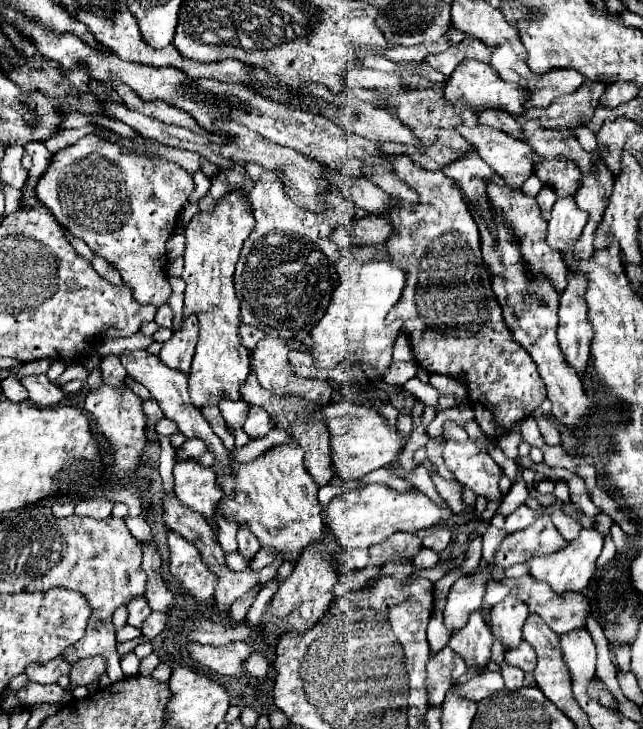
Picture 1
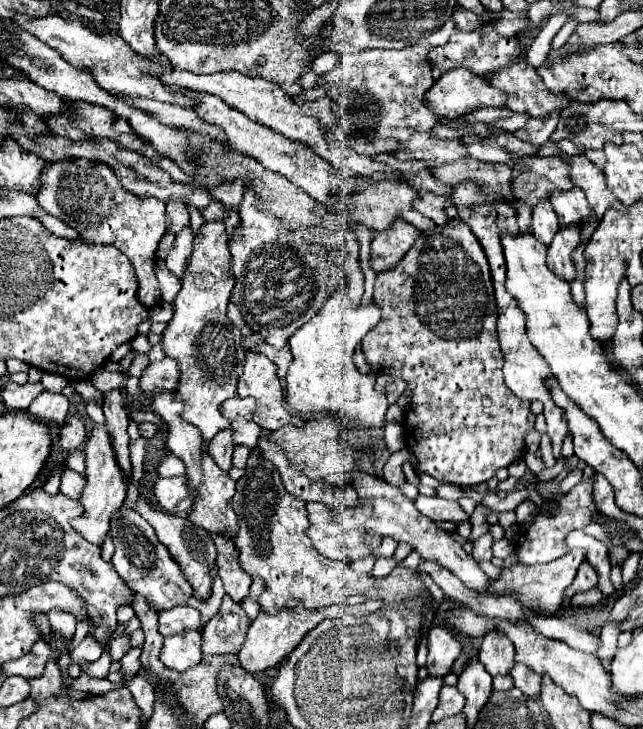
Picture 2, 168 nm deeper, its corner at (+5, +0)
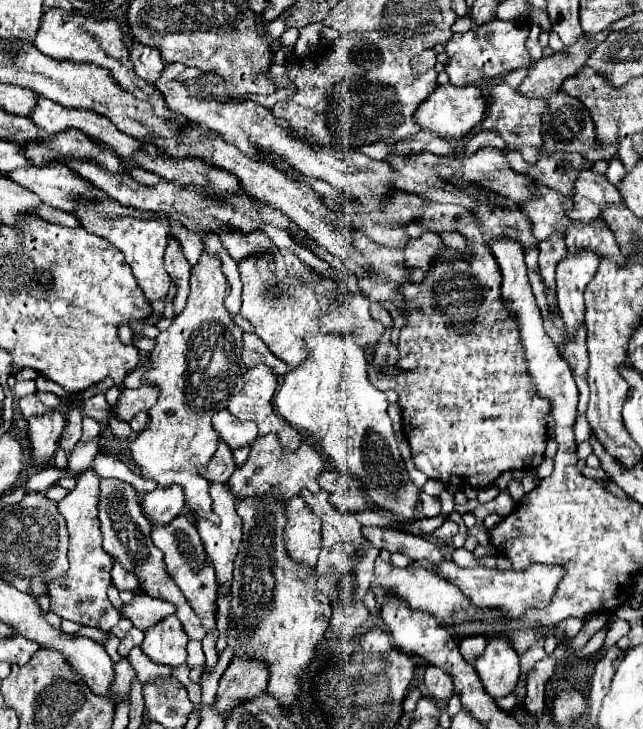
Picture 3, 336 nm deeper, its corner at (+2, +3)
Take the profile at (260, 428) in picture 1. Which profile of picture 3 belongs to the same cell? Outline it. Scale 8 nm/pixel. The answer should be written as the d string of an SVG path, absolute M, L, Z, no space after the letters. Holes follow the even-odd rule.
M228 409L218 411L216 417L212 417L212 425L216 427L220 439L228 443L230 449L252 445L252 441L258 435L256 423L252 423L252 421L240 421L232 413L228 413Z

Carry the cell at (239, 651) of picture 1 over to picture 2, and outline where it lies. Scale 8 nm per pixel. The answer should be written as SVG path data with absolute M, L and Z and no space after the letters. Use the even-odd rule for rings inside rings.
M181 632L177 636L165 636L159 660L167 668L173 668L173 670L179 670L179 672L183 672L183 670L199 664L201 662L201 632Z

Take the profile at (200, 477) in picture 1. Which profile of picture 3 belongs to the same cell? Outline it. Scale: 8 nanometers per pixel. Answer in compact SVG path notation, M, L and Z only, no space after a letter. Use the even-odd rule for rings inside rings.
M180 485L158 487L144 495L144 509L156 523L170 523L184 509L184 489Z

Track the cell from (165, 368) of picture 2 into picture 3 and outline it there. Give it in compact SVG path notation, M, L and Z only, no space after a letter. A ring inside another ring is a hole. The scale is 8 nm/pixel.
M142 385L140 389L124 389L116 407L114 417L122 421L130 421L136 413L148 411L160 397L160 389L156 385Z

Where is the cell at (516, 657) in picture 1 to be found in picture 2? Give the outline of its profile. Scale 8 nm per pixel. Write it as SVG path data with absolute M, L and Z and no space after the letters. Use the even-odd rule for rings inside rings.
M515 664L513 670L511 670L511 676L513 676L515 686L527 698L539 696L539 692L541 692L541 676L537 672L533 672L531 668L525 668L525 664Z

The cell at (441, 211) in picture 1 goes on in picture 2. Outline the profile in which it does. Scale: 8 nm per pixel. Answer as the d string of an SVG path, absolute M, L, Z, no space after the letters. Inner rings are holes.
M455 208L447 210L451 216L451 222L445 226L435 226L429 232L423 232L415 246L405 254L405 260L401 260L399 266L395 266L393 270L381 272L377 274L377 282L375 282L375 304L381 308L381 320L379 324L363 338L363 354L367 358L369 364L369 374L377 376L377 374L389 374L389 376L397 376L401 380L407 382L407 386L411 388L411 402L405 408L405 418L401 422L403 426L403 436L405 436L405 444L409 448L409 452L415 456L417 462L417 472L421 474L429 474L433 478L437 478L439 482L447 482L447 484L455 484L455 486L477 486L481 482L487 482L489 478L495 476L495 472L499 468L507 468L509 464L517 462L519 458L523 458L525 452L525 436L529 432L529 428L533 428L535 424L535 416L529 410L529 402L519 400L505 384L503 380L503 352L499 348L499 340L497 340L497 308L495 308L495 296L493 296L493 282L491 282L491 272L489 272L489 264L485 258L485 252L479 244L479 240L473 236L471 228L459 218Z

